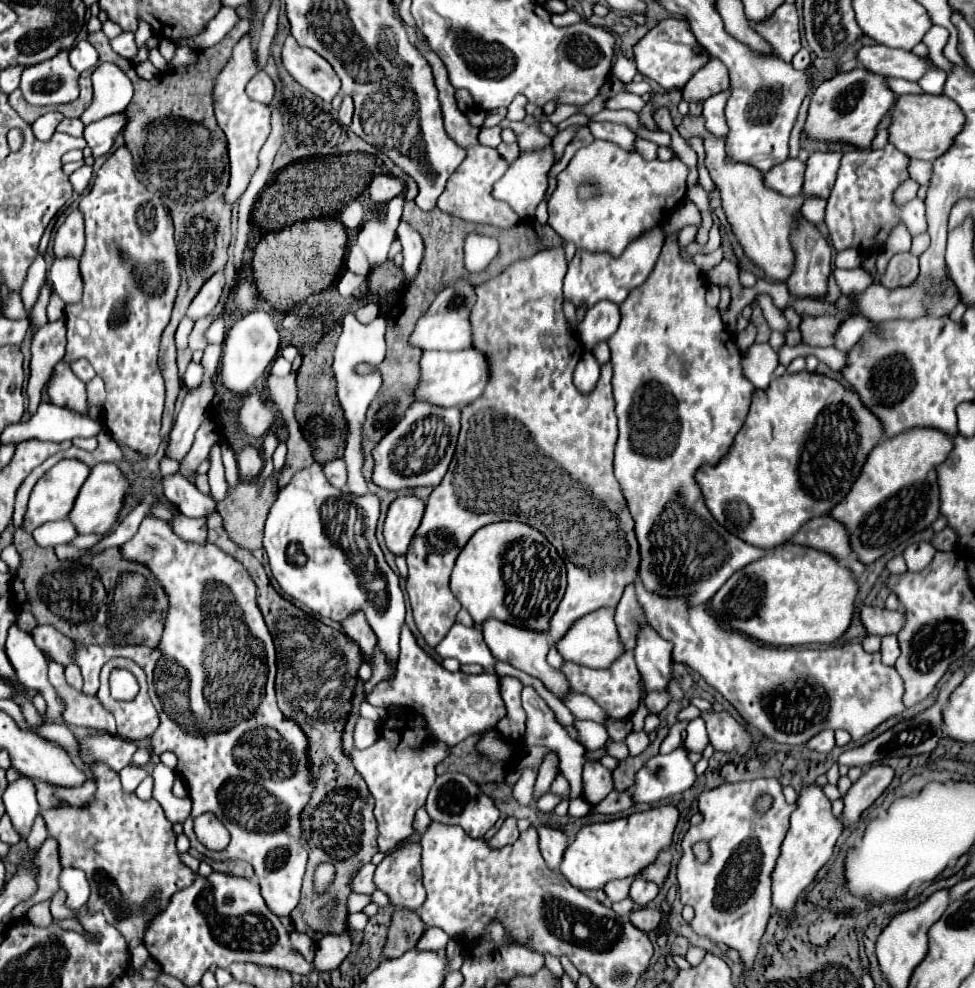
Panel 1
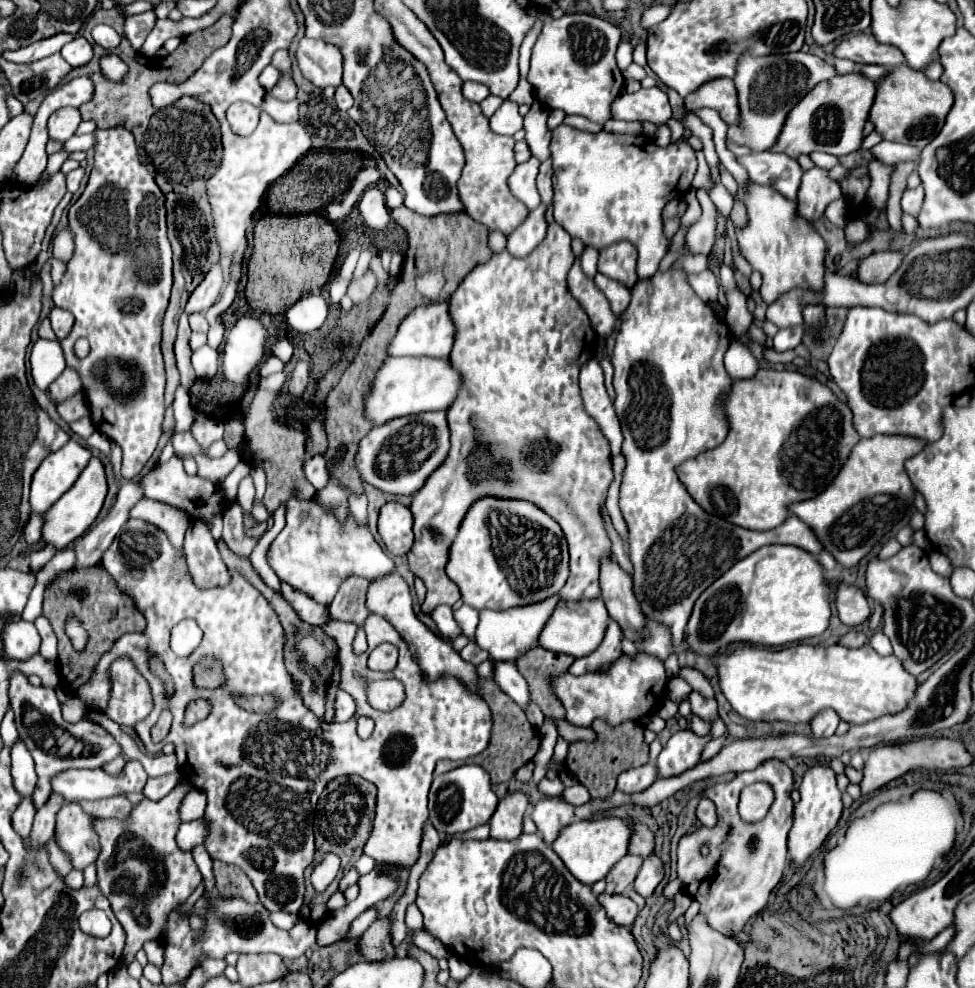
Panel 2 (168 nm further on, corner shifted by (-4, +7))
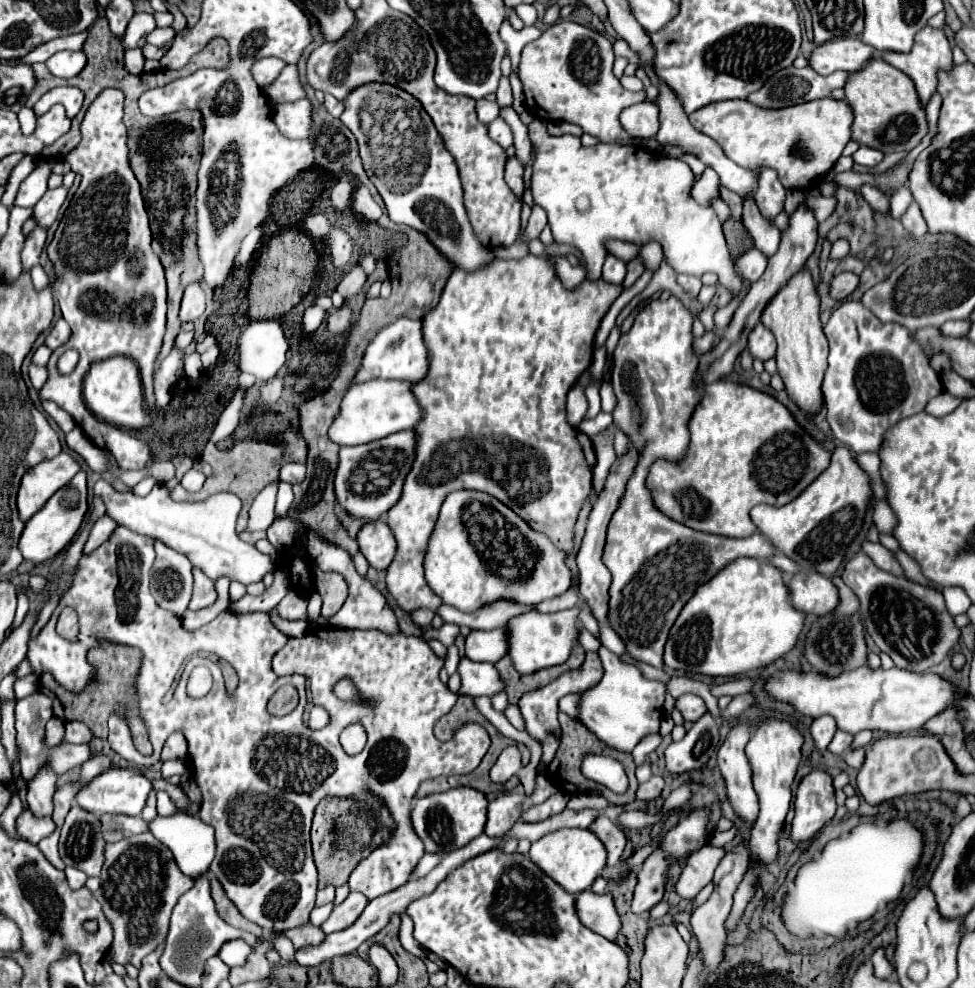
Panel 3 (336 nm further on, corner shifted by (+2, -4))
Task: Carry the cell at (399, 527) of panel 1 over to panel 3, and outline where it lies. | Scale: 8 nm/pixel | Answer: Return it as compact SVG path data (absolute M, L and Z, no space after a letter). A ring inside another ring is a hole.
M384 519L368 521L358 531L358 545L366 555L368 563L376 569L388 569L398 549L396 537Z

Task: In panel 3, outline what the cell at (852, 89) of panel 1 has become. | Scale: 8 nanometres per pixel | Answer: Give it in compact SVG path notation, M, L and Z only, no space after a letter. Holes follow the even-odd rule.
M832 97L816 99L810 103L800 103L800 105L786 107L786 109L770 109L770 111L758 109L756 105L750 105L748 101L742 101L742 99L728 99L728 101L710 103L690 113L688 119L694 129L712 137L724 149L726 157L730 157L740 167L754 169L754 171L758 171L760 167L772 167L776 169L778 179L786 189L798 189L798 187L814 185L820 175L824 175L836 165L846 143L852 139L850 127L854 121L854 113L846 101L838 101Z

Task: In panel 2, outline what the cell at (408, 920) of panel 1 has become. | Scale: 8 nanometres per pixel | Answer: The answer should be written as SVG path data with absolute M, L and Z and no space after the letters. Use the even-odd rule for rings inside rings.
M380 918L358 938L358 952L366 962L382 962L394 958L396 952L390 946L388 926L388 918Z

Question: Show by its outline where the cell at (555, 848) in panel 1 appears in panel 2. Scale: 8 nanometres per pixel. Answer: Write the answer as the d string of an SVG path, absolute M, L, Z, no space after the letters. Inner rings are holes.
M562 796L542 798L532 812L532 820L538 826L538 832L542 834L544 842L550 844L564 826L572 824L574 808Z

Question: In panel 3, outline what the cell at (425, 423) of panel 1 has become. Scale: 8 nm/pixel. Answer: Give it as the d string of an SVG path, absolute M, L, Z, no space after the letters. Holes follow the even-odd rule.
M414 429L400 431L366 445L342 447L340 465L334 479L338 503L350 515L364 519L380 519L398 503L404 479L410 473L412 463L416 459L416 447L418 447L418 433Z

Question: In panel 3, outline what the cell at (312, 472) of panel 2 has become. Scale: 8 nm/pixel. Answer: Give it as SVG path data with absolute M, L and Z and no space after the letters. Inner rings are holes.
M284 463L280 469L280 481L286 483L302 483L304 481L304 465L302 463Z

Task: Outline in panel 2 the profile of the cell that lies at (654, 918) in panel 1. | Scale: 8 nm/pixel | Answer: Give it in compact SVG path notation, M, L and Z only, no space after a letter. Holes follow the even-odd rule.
M600 894L598 902L604 906L608 918L620 926L632 926L632 922L638 916L638 906L624 894Z

